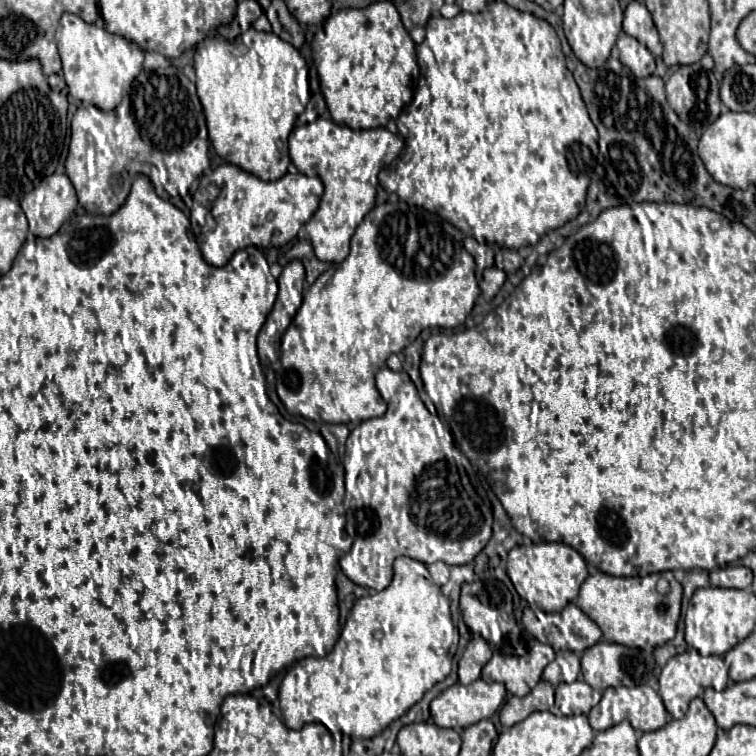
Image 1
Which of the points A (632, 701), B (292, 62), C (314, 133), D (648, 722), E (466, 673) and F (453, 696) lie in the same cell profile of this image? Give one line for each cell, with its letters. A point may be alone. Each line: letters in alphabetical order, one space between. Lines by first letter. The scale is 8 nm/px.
A D
B
C
E
F

